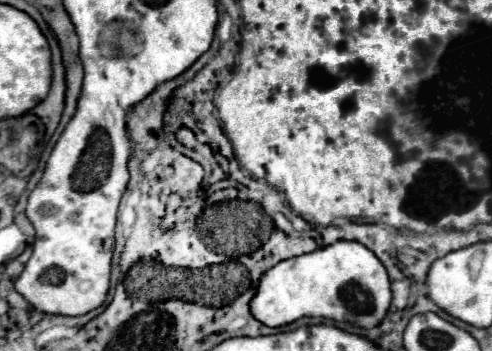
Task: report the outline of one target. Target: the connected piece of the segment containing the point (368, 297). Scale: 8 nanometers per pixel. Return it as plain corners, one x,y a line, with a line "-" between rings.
340,240
326,248
284,260
270,268
250,302
252,316
266,326
278,328
308,316
322,316
336,322
376,328
392,302
390,278
384,264
360,242

